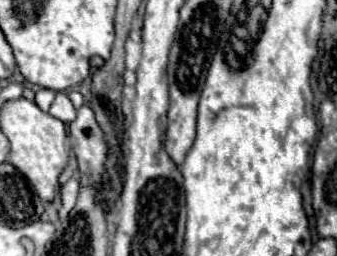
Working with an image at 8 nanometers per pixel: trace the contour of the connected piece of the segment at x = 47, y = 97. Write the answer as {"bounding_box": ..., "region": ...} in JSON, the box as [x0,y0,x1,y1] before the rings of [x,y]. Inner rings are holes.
{"bounding_box":[34,88,56,112],"region":[[[42,88],[40,92],[36,92],[34,102],[36,102],[44,112],[48,112],[48,110],[50,110],[50,106],[52,106],[52,102],[54,102],[54,96],[56,96],[56,92],[54,92],[54,90]]]}

